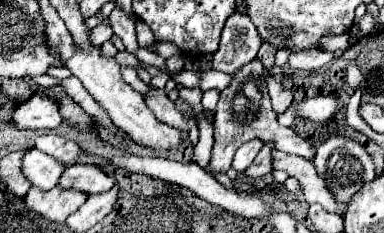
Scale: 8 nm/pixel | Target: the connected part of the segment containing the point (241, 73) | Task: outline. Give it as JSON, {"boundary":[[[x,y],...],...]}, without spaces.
{"boundary":[[[257,58],[251,60],[249,64],[237,68],[231,84],[225,90],[221,90],[213,128],[215,128],[215,146],[213,146],[213,156],[211,156],[211,170],[213,172],[227,172],[235,150],[253,138],[261,138],[263,142],[273,142],[277,150],[287,152],[287,154],[297,154],[307,160],[315,158],[315,146],[309,140],[303,140],[291,128],[279,126],[277,114],[273,112],[271,102],[269,102],[263,66]]]}

